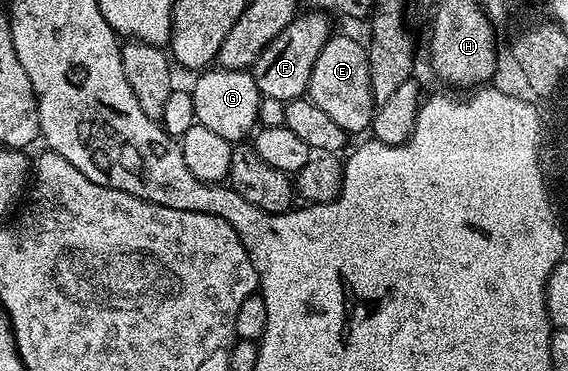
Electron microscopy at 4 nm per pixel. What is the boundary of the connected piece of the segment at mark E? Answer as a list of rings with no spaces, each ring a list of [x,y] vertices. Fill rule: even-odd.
[[[331,35],[324,50],[320,50],[320,58],[316,58],[316,66],[312,66],[308,98],[347,134],[366,132],[371,127],[376,105],[369,84],[369,58],[363,42],[361,44],[350,36]]]

